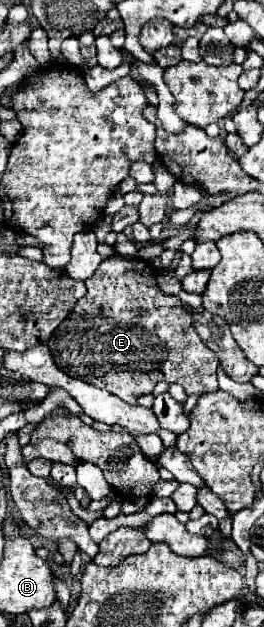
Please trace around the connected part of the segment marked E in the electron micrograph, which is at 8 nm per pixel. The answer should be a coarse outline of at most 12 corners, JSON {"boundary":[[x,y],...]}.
{"boundary":[[113,255],[47,341],[131,405],[219,389],[217,355],[149,261]]}

